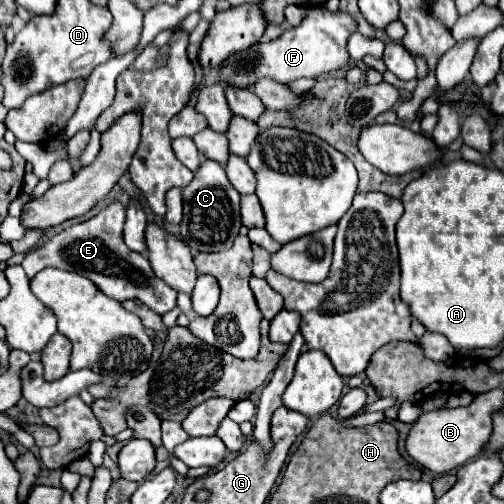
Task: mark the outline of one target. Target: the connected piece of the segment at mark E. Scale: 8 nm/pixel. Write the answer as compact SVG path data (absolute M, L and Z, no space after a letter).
M116 200L102 208L94 218L74 224L60 234L46 240L40 248L34 248L26 254L22 268L28 278L34 278L40 270L52 266L68 272L76 272L88 280L92 280L104 294L114 300L128 300L138 298L156 314L166 314L176 308L176 290L168 288L152 270L148 258L124 246L122 240L122 226L126 220L124 206Z

